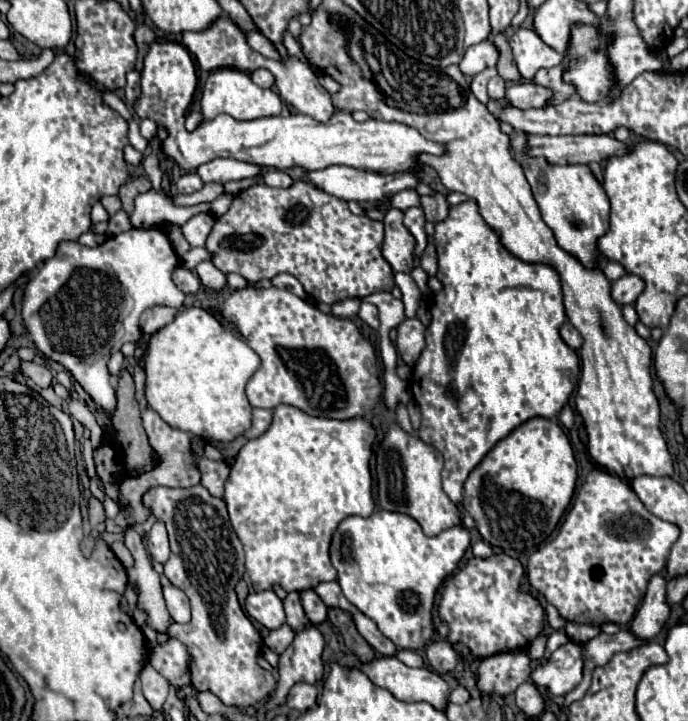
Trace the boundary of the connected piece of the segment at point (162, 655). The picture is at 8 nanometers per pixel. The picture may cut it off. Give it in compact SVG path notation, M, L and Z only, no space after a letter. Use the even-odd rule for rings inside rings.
M170 639L166 645L158 645L150 651L150 659L148 663L162 675L168 679L168 683L176 685L180 689L180 697L186 701L190 695L194 695L194 687L190 685L190 675L188 675L188 653L186 647L176 641Z

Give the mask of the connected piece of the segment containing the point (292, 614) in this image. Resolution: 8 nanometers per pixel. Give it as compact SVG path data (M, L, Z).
M290 591L290 593L286 595L286 599L284 599L284 611L286 611L286 623L288 623L294 631L302 629L302 627L308 623L306 615L304 615L304 609L302 609L302 605L300 605L300 595L298 595L296 591Z

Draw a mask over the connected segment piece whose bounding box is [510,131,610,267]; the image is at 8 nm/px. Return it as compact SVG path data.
M514 131L510 137L512 157L522 165L524 175L532 187L534 199L540 207L542 219L554 231L558 245L576 255L586 267L598 267L596 239L608 231L610 203L604 187L592 175L588 165L554 165L544 157L528 155L528 135Z

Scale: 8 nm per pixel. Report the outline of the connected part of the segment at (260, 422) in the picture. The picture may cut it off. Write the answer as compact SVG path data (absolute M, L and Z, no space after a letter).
M254 409L252 411L252 425L250 425L250 429L244 431L244 437L254 439L254 437L262 435L268 429L270 421L272 421L272 409Z

